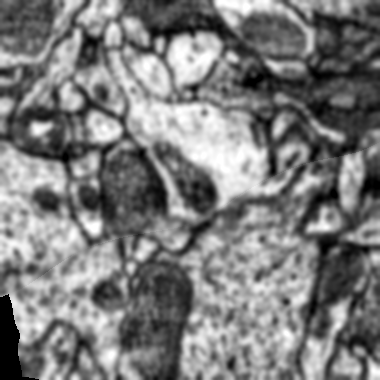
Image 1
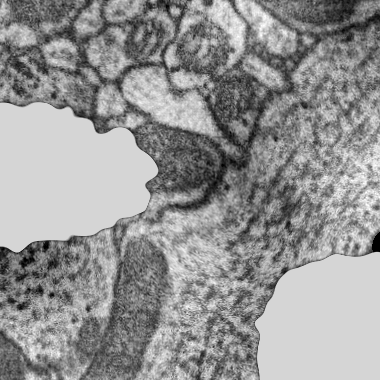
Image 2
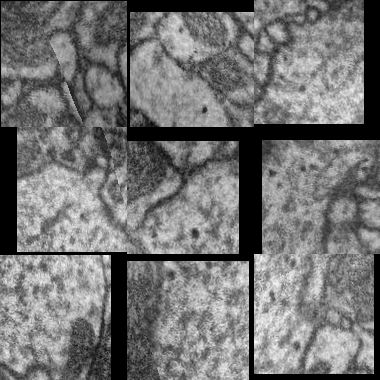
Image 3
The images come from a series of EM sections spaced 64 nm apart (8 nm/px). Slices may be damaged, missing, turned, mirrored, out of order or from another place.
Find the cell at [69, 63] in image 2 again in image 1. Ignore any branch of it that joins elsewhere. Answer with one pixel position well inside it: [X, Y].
[70, 99]

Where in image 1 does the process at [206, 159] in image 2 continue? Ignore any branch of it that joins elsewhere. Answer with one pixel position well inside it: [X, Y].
[135, 218]

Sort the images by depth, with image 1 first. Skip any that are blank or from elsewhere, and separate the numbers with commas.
1, 3, 2

